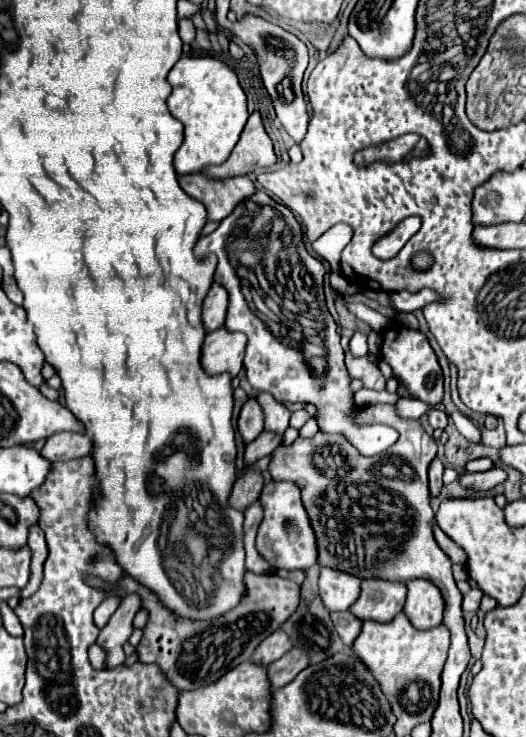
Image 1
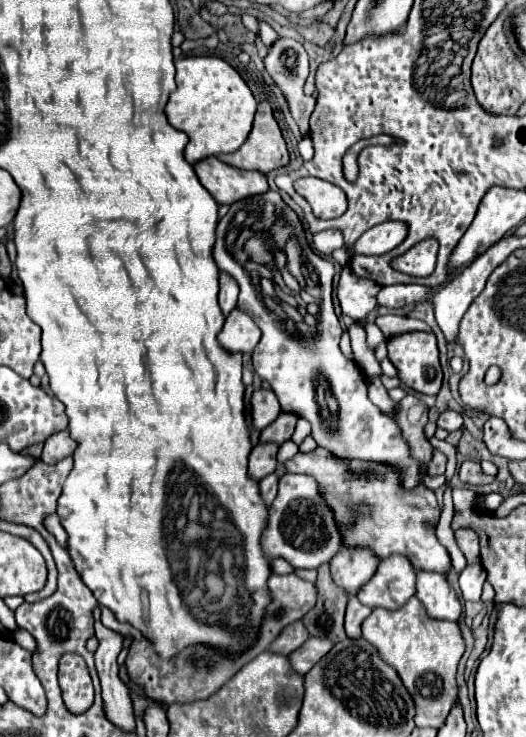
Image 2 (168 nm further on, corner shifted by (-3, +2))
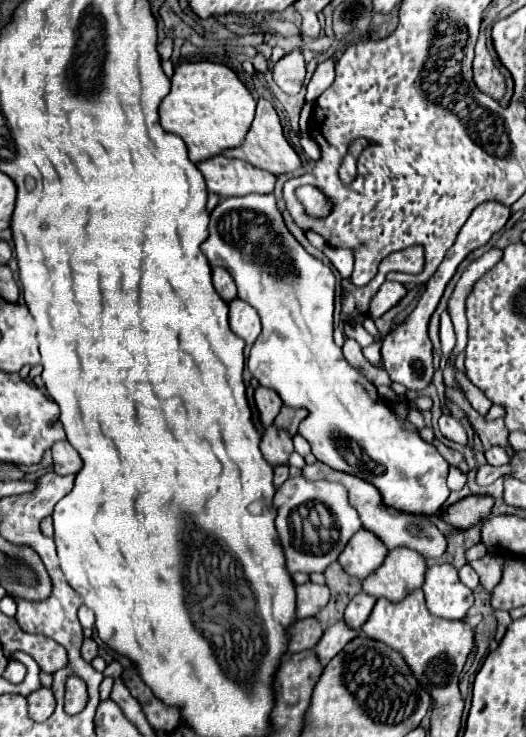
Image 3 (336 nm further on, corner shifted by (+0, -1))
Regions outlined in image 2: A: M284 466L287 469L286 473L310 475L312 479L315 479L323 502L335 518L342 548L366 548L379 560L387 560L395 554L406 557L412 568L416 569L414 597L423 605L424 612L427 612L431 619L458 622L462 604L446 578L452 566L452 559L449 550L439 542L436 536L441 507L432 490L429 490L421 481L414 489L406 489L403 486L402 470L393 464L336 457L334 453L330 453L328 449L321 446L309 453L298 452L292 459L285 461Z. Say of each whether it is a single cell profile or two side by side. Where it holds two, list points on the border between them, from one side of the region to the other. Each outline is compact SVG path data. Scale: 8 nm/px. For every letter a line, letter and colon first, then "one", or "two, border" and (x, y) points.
A: two, border (416, 571), (420, 569), (431, 570), (445, 576)

